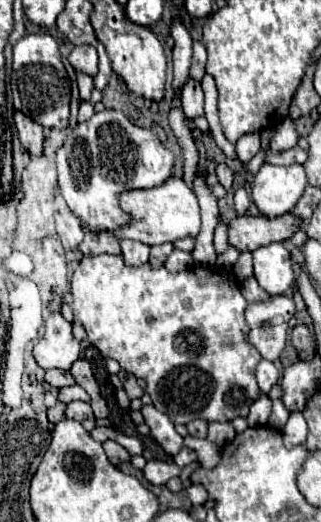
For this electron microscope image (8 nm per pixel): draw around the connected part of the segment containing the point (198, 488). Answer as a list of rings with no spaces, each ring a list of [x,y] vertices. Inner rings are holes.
[[[190,485],[188,487],[188,497],[190,497],[190,501],[194,505],[204,505],[206,499],[208,499],[208,493],[206,493],[206,489],[202,485]]]

